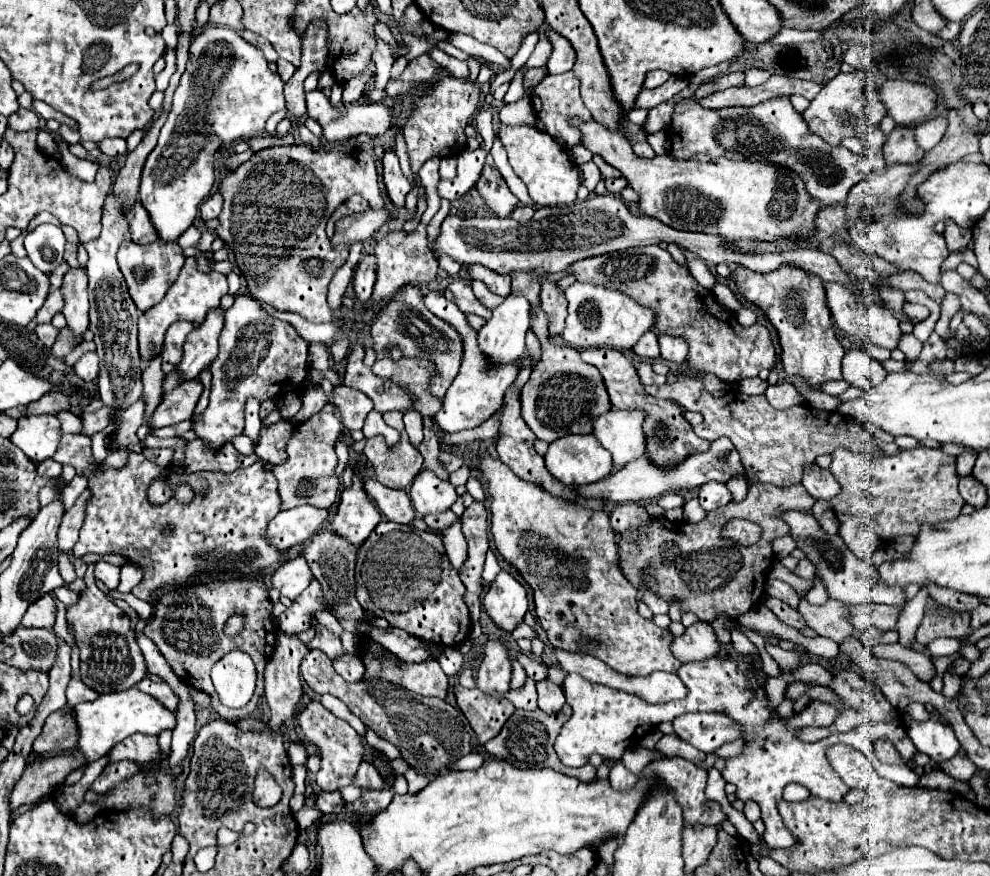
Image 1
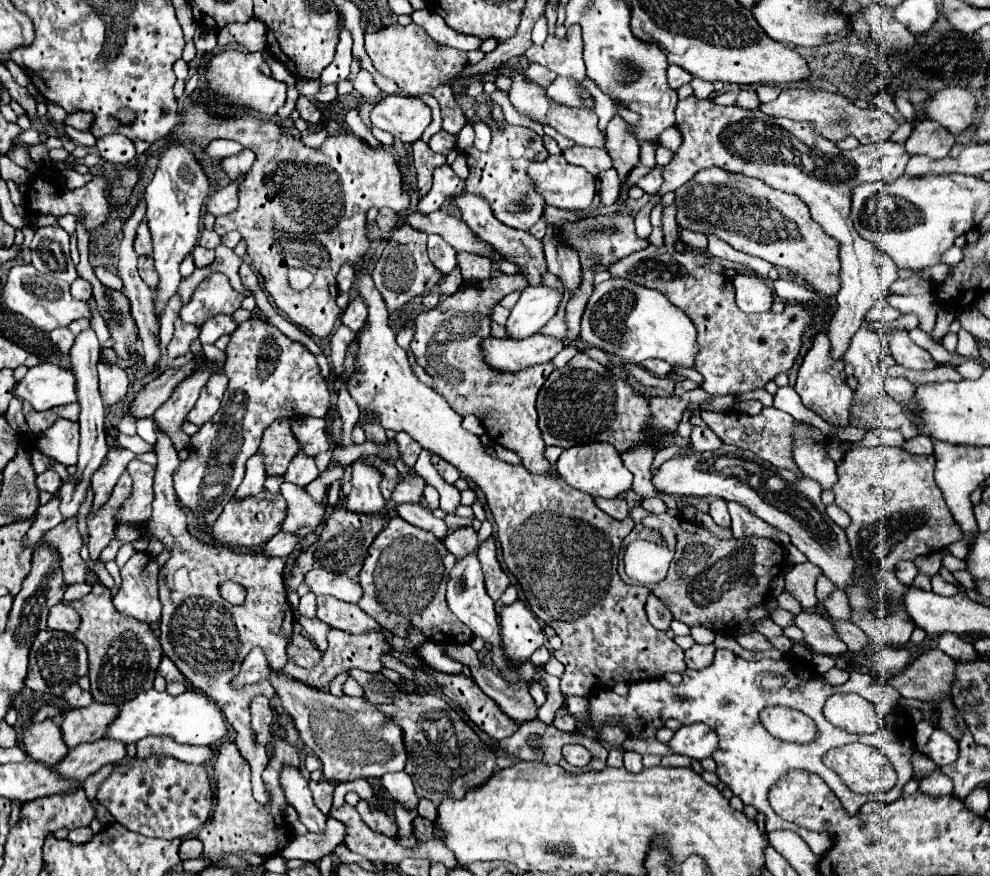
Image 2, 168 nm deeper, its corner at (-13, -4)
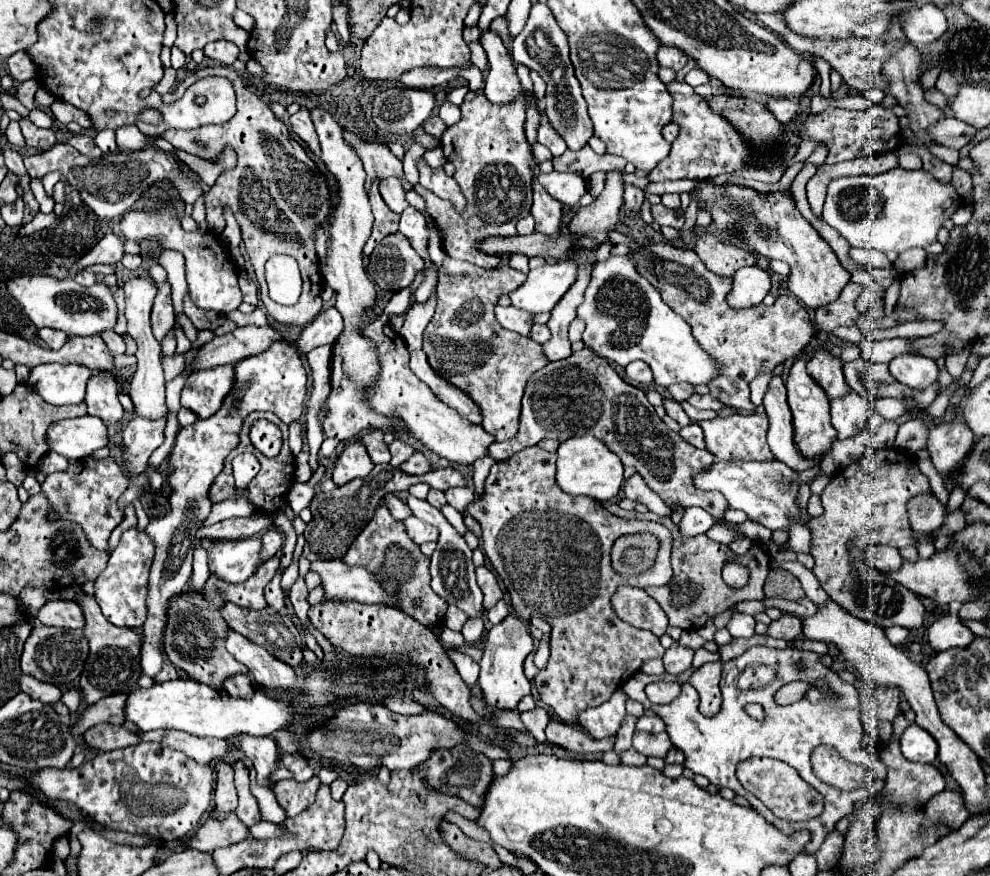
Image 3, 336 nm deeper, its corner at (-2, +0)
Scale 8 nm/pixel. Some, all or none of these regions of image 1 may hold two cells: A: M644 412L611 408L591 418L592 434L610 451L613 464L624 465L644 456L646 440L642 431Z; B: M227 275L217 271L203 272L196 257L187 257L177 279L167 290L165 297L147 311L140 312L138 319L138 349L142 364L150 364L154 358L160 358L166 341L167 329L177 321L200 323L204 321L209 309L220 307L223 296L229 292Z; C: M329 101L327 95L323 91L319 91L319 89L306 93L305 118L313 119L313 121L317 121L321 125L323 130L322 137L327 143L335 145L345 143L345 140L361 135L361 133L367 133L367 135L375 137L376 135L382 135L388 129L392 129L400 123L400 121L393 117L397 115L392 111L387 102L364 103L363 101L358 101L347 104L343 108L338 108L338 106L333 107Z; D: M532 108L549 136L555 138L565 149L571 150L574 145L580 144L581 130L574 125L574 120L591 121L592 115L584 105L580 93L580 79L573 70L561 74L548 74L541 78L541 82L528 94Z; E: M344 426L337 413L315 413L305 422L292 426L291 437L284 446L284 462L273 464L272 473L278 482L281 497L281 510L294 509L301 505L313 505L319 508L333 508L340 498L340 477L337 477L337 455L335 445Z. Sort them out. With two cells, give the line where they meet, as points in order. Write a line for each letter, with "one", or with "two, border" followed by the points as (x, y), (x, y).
A: one
B: one
C: one
D: one
E: one

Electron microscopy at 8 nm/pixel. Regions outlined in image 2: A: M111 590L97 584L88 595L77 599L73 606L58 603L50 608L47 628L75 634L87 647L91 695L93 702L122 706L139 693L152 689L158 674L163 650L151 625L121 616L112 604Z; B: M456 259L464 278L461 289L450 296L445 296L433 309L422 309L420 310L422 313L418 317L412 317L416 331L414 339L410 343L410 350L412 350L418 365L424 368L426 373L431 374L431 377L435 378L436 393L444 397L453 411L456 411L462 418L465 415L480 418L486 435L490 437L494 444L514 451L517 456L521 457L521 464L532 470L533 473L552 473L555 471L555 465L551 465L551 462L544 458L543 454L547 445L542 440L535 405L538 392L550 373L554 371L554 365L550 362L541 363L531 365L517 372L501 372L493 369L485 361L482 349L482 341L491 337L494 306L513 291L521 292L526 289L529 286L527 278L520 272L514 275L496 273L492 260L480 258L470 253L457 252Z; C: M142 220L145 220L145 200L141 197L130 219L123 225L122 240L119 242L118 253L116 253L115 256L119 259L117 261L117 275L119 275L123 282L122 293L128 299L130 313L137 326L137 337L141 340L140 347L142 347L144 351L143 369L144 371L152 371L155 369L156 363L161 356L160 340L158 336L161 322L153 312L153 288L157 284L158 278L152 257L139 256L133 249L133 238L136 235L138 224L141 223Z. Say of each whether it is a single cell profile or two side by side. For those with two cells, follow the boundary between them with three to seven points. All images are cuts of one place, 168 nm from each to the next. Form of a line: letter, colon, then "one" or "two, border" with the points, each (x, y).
A: two, border (73, 606), (80, 618), (79, 626), (75, 633)
B: two, border (494, 271), (490, 276), (482, 279), (464, 282)
C: two, border (139, 256), (136, 262), (137, 273), (152, 289)

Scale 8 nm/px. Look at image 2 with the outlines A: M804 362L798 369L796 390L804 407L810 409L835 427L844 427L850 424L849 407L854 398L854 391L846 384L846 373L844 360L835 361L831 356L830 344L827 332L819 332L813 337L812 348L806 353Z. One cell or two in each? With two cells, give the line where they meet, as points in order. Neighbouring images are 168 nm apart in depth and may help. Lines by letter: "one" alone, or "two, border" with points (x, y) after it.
A: one

